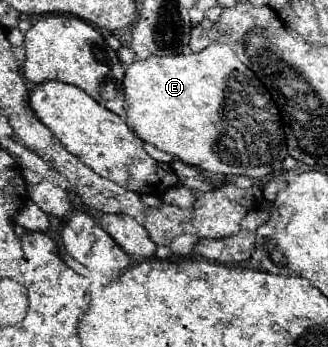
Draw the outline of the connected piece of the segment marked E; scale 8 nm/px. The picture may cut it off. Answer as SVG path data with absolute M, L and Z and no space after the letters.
M213 43L199 53L167 53L137 59L125 67L123 93L125 117L137 137L207 173L263 179L273 171L279 171L283 159L287 157L287 147L281 139L277 105L257 75L245 67L237 59L237 53L225 43Z

